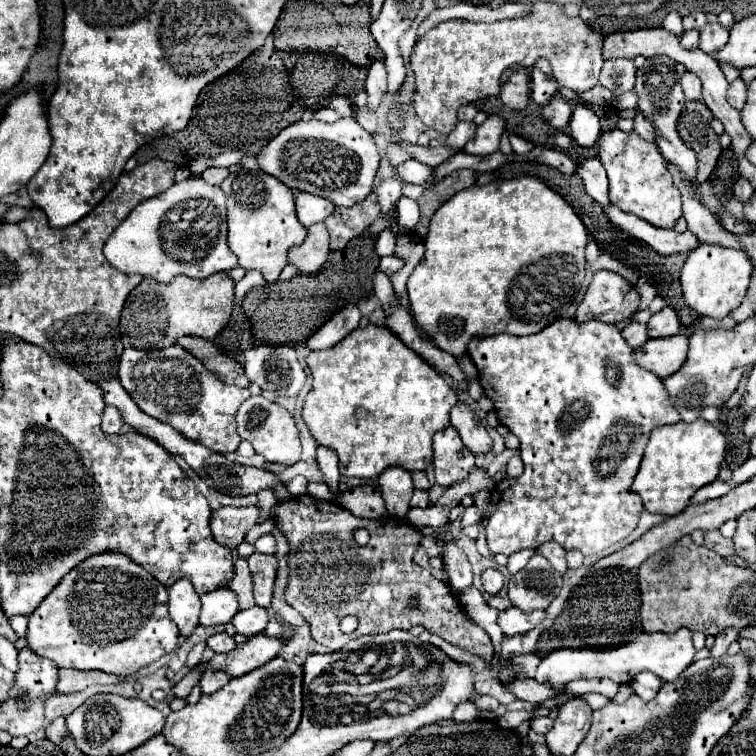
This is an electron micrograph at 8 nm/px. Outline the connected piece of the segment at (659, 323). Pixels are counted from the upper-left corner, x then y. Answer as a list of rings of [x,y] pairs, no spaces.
[[[666,306],[660,312],[652,314],[652,318],[648,322],[650,338],[668,338],[668,336],[676,336],[678,332],[680,332],[680,320],[678,320],[678,314],[674,312],[674,308]]]

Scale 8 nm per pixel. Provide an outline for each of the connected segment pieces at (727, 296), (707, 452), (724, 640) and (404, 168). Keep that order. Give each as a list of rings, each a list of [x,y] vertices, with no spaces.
[[[702,244],[694,252],[690,252],[682,272],[680,272],[680,284],[682,294],[686,298],[686,304],[696,310],[700,316],[710,318],[726,318],[734,308],[740,306],[740,302],[746,296],[748,284],[752,274],[752,262],[746,252],[742,250],[730,250],[720,248],[712,244]]]
[[[702,418],[694,422],[678,422],[672,426],[660,426],[650,432],[648,444],[642,454],[638,474],[630,486],[642,498],[644,510],[662,516],[676,516],[690,504],[694,492],[718,478],[718,470],[724,462],[726,440],[722,432]]]
[[[724,630],[724,632],[720,632],[720,636],[716,636],[716,642],[714,642],[712,650],[710,650],[710,656],[712,656],[714,660],[718,660],[720,656],[726,654],[728,646],[730,646],[734,640],[738,640],[738,632],[736,632],[736,630]]]
[[[410,158],[398,166],[398,176],[400,176],[400,180],[404,180],[408,184],[434,186],[434,170],[414,158]]]

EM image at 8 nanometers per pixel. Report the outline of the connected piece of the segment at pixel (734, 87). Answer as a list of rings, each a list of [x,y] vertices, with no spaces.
[[[736,78],[736,80],[730,84],[730,88],[728,88],[728,102],[730,102],[736,110],[742,110],[742,108],[744,108],[744,104],[746,104],[746,84],[744,84],[740,78]]]

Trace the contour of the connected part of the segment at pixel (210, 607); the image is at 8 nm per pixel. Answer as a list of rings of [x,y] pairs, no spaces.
[[[220,588],[214,592],[206,592],[202,596],[202,614],[200,624],[202,626],[216,626],[216,624],[228,624],[234,614],[238,612],[236,594],[228,588]]]

